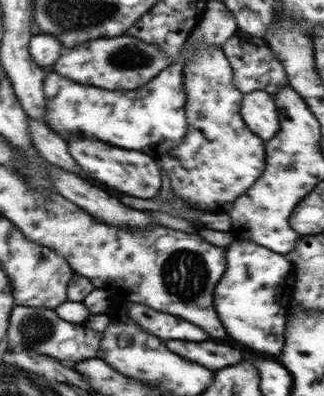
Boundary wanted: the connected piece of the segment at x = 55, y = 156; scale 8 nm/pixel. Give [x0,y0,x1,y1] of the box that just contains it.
[29,119,85,176]

